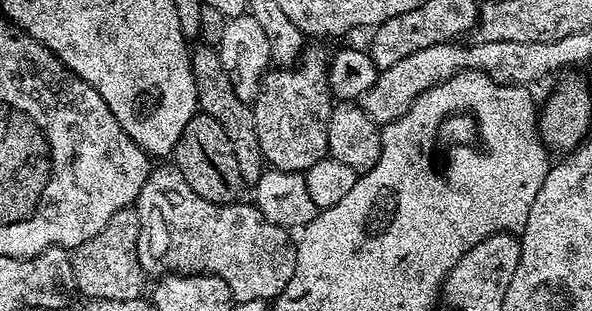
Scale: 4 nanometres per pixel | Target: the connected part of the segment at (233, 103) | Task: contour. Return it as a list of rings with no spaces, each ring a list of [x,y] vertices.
[[[206,43],[200,46],[200,49],[197,47],[191,49],[191,66],[193,79],[197,83],[199,109],[213,119],[217,119],[221,127],[225,127],[225,135],[229,135],[229,143],[233,143],[233,152],[237,155],[237,167],[241,170],[241,179],[245,183],[259,181],[265,172],[265,162],[261,151],[261,139],[257,139],[254,108],[248,102],[241,100],[234,91],[218,48]]]

